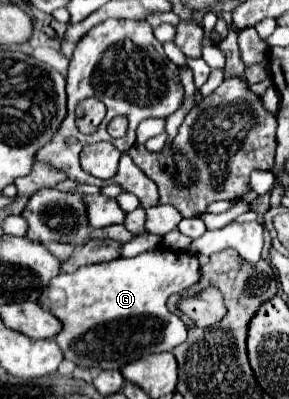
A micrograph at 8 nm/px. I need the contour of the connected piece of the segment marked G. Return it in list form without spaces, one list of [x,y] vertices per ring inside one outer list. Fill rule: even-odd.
[[[164,248],[148,250],[134,258],[120,258],[104,264],[82,266],[73,273],[61,272],[53,278],[48,288],[40,296],[40,304],[50,310],[54,316],[64,320],[64,328],[56,342],[60,344],[64,358],[76,362],[84,368],[104,368],[104,370],[120,370],[132,360],[142,358],[148,352],[172,352],[178,344],[186,340],[186,324],[180,316],[172,314],[166,308],[166,300],[172,294],[180,294],[200,280],[200,262],[196,254],[172,252]]]

